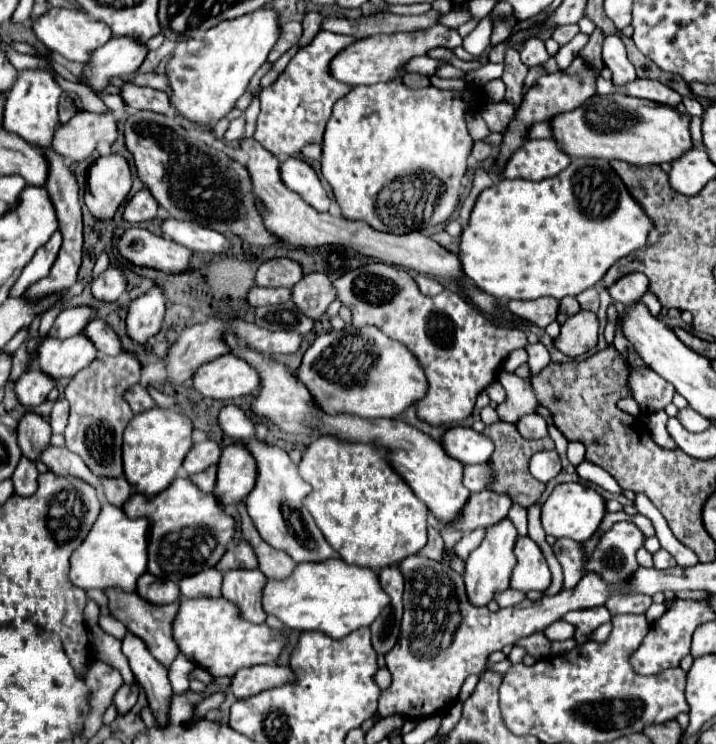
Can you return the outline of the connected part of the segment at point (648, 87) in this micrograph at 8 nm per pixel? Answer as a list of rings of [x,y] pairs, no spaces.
[[[636,80],[636,82],[630,82],[626,86],[628,94],[630,96],[636,96],[636,98],[644,98],[644,100],[652,100],[652,102],[660,102],[660,104],[666,104],[666,106],[678,106],[682,102],[682,96],[676,94],[672,88],[656,82],[656,80]]]

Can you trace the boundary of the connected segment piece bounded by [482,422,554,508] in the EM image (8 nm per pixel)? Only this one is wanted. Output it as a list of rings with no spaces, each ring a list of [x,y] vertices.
[[[494,422],[494,424],[486,426],[482,430],[482,434],[486,438],[490,438],[494,444],[494,454],[488,460],[488,464],[492,466],[496,480],[492,480],[486,490],[494,490],[498,494],[508,494],[510,500],[514,504],[520,504],[522,508],[530,508],[532,504],[536,504],[546,486],[528,472],[528,460],[532,458],[532,454],[536,454],[540,450],[554,450],[554,442],[548,436],[540,438],[540,440],[522,440],[520,434],[516,434],[516,426],[508,424],[508,422]]]

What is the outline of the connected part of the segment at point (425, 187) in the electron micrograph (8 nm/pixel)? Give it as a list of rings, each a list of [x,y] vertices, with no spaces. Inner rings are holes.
[[[396,78],[388,84],[354,86],[350,94],[336,102],[322,142],[322,176],[332,186],[342,216],[348,220],[362,220],[374,230],[390,234],[408,234],[444,222],[456,210],[458,188],[472,150],[472,138],[466,130],[464,116],[478,102],[478,88],[472,85],[464,92],[440,90],[434,86],[410,90]]]

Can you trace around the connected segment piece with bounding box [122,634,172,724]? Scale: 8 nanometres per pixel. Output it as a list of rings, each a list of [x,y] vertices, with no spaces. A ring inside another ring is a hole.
[[[126,634],[126,638],[122,640],[122,652],[128,658],[136,680],[146,690],[148,706],[152,708],[156,722],[166,724],[168,702],[172,698],[168,670],[164,670],[164,666],[160,666],[160,662],[156,662],[152,654],[144,650],[144,644],[140,644],[140,640],[132,638],[130,634]]]

